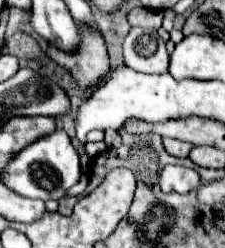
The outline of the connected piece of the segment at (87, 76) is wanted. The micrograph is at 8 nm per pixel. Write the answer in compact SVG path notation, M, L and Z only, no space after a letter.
M79 25L79 29L81 29L81 45L75 49L75 53L65 53L49 45L47 55L59 65L67 67L81 87L87 87L97 83L107 73L109 57L105 41L97 33L97 29L89 25Z

